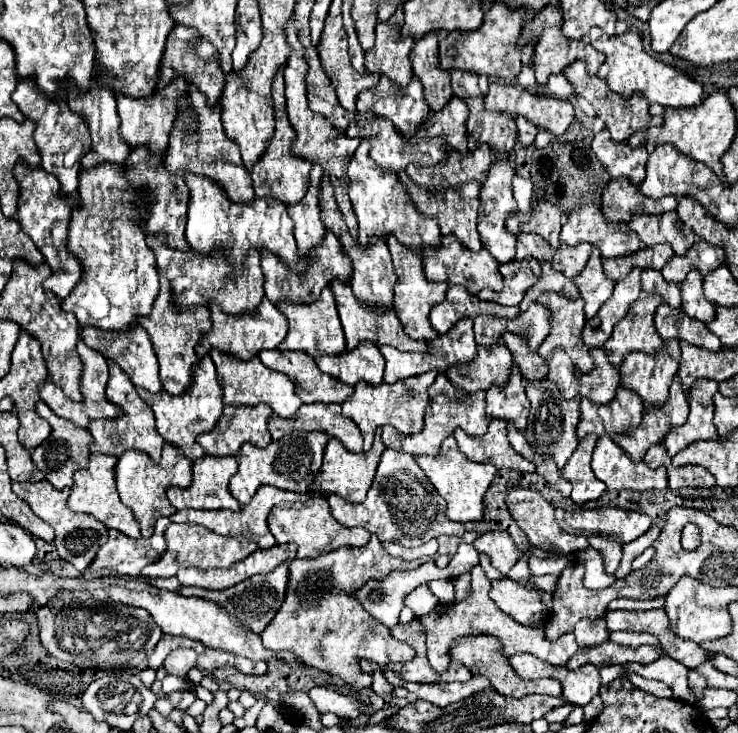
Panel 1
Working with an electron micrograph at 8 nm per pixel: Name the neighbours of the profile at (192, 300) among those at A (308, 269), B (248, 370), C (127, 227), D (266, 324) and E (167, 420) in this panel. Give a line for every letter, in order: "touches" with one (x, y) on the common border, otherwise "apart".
A: touches (262, 273)
B: apart
C: touches (152, 253)
D: touches (232, 314)
E: apart

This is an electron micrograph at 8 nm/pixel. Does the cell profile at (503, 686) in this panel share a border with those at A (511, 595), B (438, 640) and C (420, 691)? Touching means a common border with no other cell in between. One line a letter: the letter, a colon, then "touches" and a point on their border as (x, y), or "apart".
A: apart
B: touches (479, 634)
C: touches (487, 678)

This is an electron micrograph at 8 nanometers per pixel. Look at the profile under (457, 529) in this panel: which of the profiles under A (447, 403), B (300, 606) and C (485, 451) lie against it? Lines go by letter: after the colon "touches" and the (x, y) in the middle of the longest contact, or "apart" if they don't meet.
A: touches (401, 451)
B: touches (377, 537)
C: apart

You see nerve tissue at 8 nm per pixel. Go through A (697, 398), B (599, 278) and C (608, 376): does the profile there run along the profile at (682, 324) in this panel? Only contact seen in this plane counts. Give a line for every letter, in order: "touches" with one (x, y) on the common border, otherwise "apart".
A: apart
B: apart
C: apart

